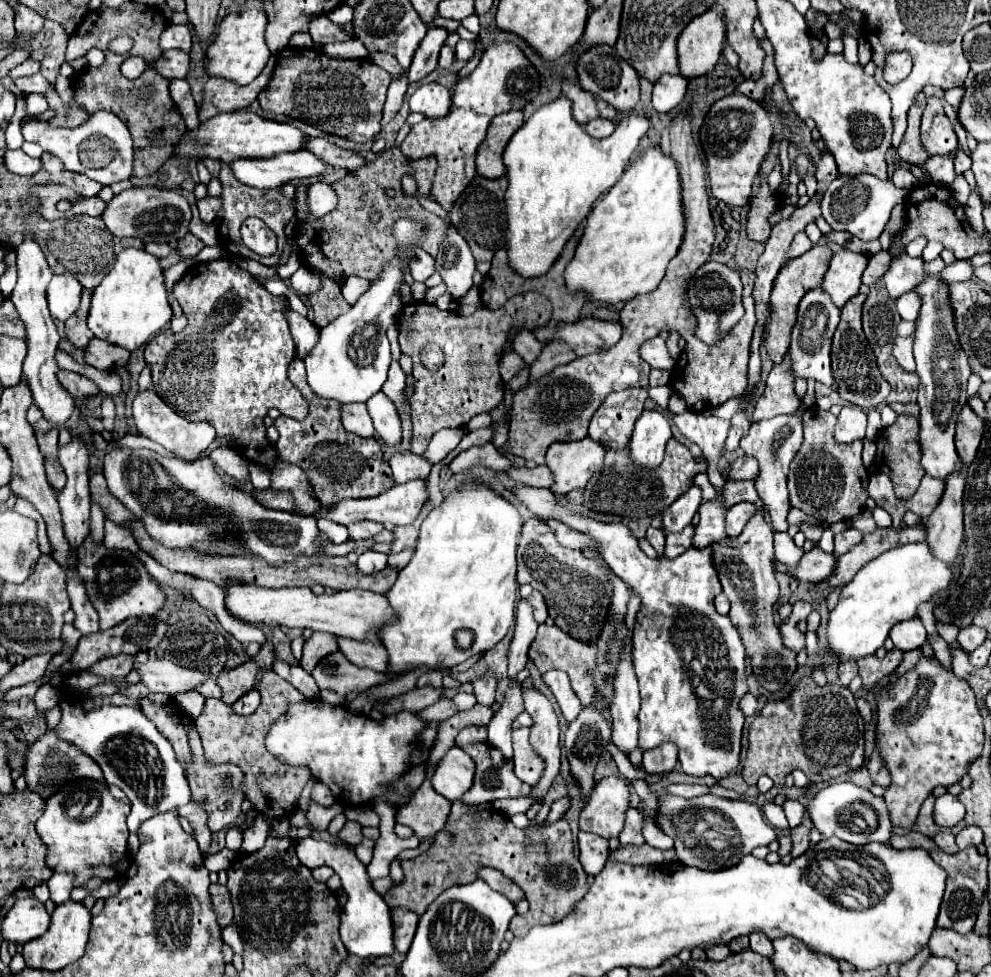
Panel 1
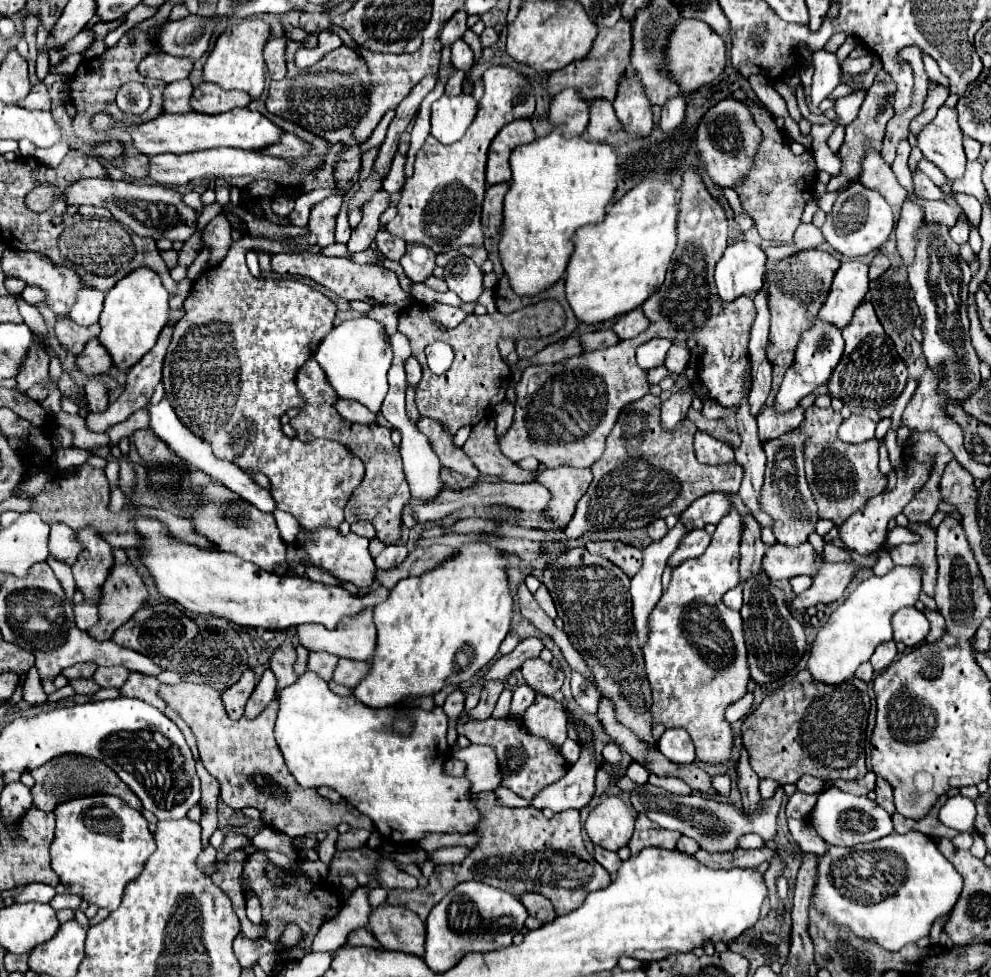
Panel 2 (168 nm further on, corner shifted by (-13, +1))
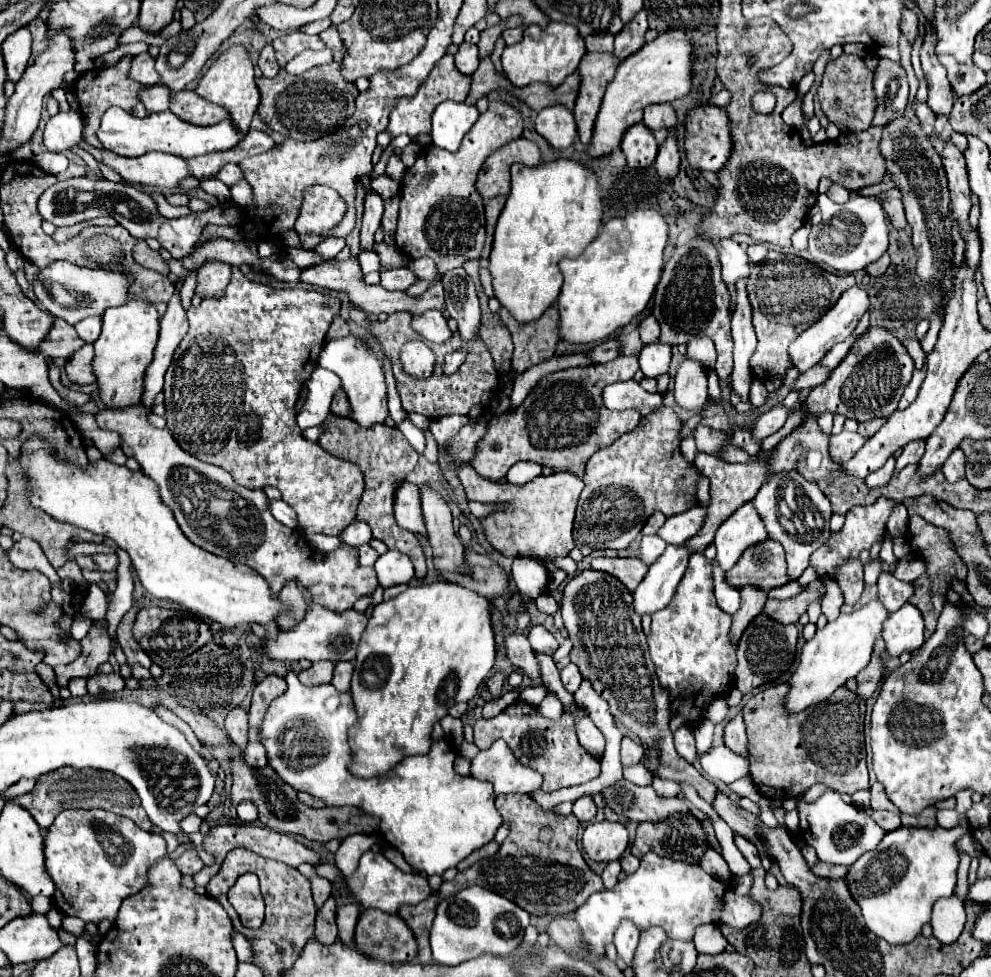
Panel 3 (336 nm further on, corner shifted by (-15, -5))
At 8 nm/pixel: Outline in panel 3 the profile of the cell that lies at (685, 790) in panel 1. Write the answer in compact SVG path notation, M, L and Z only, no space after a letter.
M654 778L652 788L656 790L656 794L660 796L678 796L680 794L680 784L672 782L672 780L662 780L662 778Z

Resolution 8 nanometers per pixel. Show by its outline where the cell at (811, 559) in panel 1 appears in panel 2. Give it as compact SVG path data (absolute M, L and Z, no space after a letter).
M782 544L768 546L762 558L762 570L766 576L774 580L794 578L800 574L814 576L824 562L822 556L814 554L814 548L808 544L800 544L798 548L786 548Z

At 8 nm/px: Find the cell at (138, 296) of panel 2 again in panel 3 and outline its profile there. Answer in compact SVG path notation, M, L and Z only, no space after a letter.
M130 296L126 304L108 308L102 320L102 334L94 342L94 374L100 386L100 396L108 408L128 408L138 404L142 396L144 372L152 362L158 340L158 312L154 304L142 302L140 296Z

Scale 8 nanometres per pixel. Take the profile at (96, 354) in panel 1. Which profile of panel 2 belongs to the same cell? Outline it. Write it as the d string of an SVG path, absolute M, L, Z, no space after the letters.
M98 338L90 340L84 346L82 354L76 356L76 368L82 370L86 376L98 376L112 368L112 360L110 360L106 348L98 342Z

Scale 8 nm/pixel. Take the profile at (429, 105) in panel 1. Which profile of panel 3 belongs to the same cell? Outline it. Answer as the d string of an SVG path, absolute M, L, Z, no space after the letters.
M442 102L432 114L432 144L456 152L464 134L474 126L480 112L464 102Z

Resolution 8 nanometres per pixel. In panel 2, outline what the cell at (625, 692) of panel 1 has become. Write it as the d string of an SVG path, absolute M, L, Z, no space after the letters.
M676 524L662 540L652 542L648 548L644 548L644 564L640 572L632 578L630 594L632 594L632 604L634 604L634 622L636 622L636 632L640 644L646 642L648 636L648 616L654 608L654 604L662 596L662 586L660 578L666 568L668 556L678 548L678 542L686 536L686 530Z

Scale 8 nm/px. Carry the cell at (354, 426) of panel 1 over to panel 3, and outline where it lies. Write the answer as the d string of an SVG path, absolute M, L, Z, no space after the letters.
M338 390L336 394L334 394L334 400L332 400L332 414L336 414L336 416L342 416L342 418L350 418L350 414L352 414L352 408L348 406L348 398L346 398L346 394L344 394L344 390Z

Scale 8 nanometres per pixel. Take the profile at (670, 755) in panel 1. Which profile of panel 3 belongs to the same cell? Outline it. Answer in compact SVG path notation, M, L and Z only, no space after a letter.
M682 726L674 732L674 746L676 752L686 760L686 762L694 762L698 752L696 752L696 744L694 744L694 734L688 726Z

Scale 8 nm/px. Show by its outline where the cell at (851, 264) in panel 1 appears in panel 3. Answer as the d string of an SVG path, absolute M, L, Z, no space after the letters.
M860 286L848 288L848 290L838 298L838 302L836 302L816 324L812 324L806 332L800 334L800 338L796 338L796 340L790 344L790 350L788 350L788 352L790 352L790 360L792 360L794 368L798 368L800 372L810 370L834 344L844 342L844 340L854 332L854 328L858 326L862 314L868 310L868 306L870 306L870 298L868 298L868 292L866 292L864 288L860 288Z

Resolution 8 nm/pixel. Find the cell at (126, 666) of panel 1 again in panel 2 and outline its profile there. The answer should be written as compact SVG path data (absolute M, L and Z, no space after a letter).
M100 666L92 680L100 686L100 688L122 688L122 684L128 680L128 670L122 666Z

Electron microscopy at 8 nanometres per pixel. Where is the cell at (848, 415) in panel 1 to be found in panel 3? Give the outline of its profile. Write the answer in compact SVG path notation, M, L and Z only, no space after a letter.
M842 430L838 436L830 438L830 454L836 462L848 462L862 446L864 446L866 438L860 432L848 432Z

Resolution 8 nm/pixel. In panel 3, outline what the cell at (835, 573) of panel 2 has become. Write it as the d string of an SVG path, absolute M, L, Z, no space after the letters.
M804 590L802 594L788 598L788 600L770 598L764 606L764 614L768 614L770 618L774 618L776 622L782 622L782 624L796 624L798 618L808 610L810 602L814 602L814 600L822 600L822 594Z

